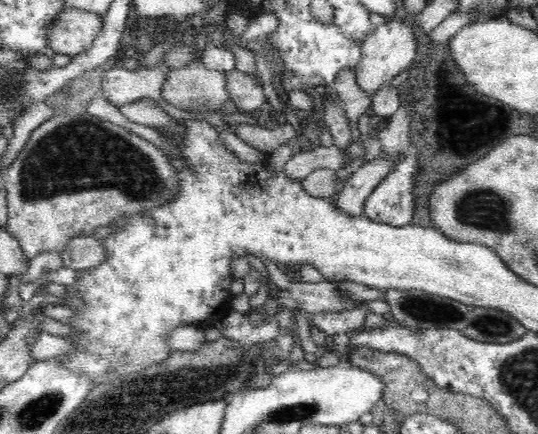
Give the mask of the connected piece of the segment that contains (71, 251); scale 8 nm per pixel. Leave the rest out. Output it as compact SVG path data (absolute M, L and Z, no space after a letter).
M90 236L71 238L62 249L63 266L74 271L92 270L106 262L106 250L101 239Z

